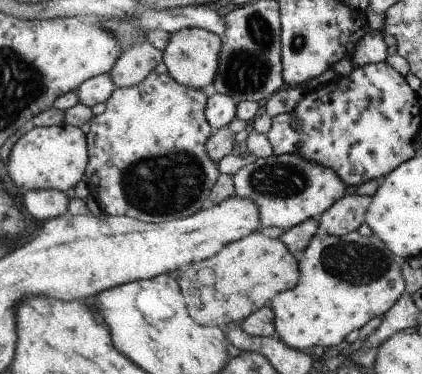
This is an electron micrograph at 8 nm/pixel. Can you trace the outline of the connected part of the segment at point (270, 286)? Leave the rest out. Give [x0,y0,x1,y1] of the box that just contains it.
[174,231,301,328]

